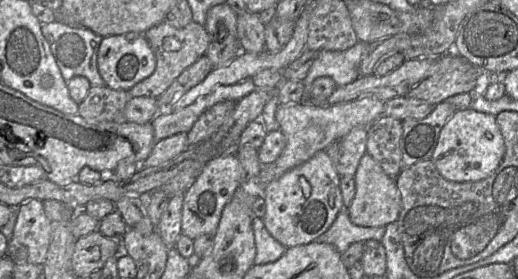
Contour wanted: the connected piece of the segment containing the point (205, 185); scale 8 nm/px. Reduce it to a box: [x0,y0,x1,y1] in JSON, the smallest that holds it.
[181,151,241,240]

